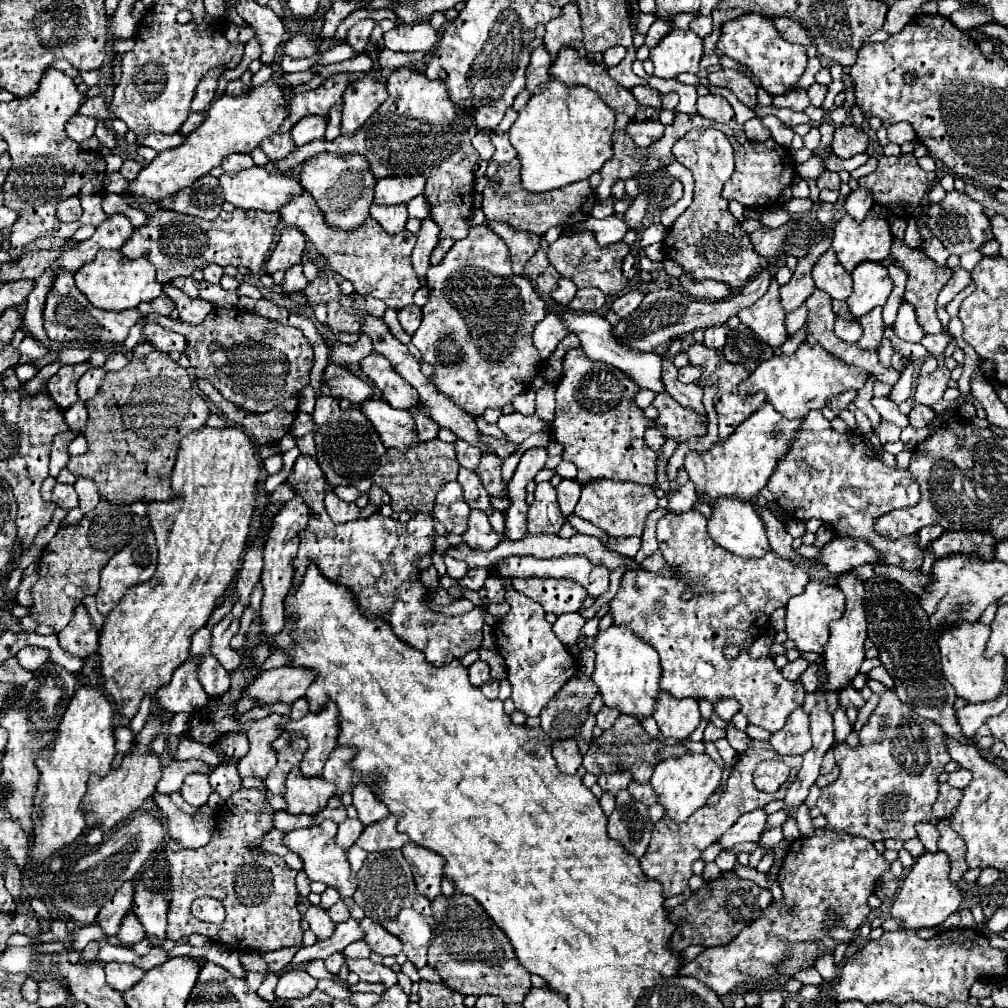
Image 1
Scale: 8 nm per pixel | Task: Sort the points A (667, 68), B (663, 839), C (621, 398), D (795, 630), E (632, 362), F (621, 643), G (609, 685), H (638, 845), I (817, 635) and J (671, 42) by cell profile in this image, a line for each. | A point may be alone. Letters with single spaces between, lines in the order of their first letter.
A J
B
C
D I
E
F G
H

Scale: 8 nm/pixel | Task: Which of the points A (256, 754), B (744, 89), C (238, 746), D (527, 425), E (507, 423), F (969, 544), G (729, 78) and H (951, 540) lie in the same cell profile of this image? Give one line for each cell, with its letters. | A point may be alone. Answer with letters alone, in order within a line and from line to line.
A
B G
C
D E
F H

